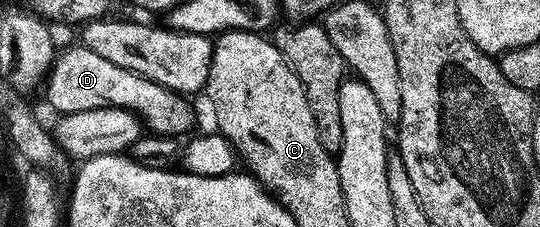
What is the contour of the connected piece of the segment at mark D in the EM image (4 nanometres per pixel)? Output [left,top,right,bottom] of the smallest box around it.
[48,46,190,138]

